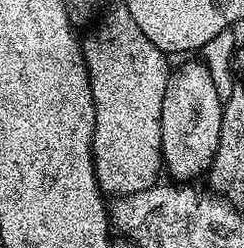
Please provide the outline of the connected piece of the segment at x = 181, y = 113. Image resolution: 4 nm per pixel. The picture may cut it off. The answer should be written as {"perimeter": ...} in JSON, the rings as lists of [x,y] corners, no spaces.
{"perimeter":[[[186,59],[178,70],[171,72],[164,91],[163,111],[160,115],[162,132],[162,164],[175,182],[190,183],[209,170],[220,143],[223,103],[217,97],[216,83],[209,67],[201,60]]]}

